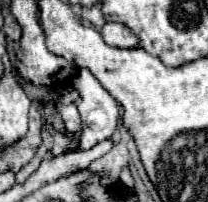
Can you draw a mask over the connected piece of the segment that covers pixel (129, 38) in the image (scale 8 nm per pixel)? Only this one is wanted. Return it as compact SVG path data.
M105 23L101 27L101 35L103 35L103 41L107 45L113 45L113 47L131 49L131 47L139 45L139 39L123 23Z

